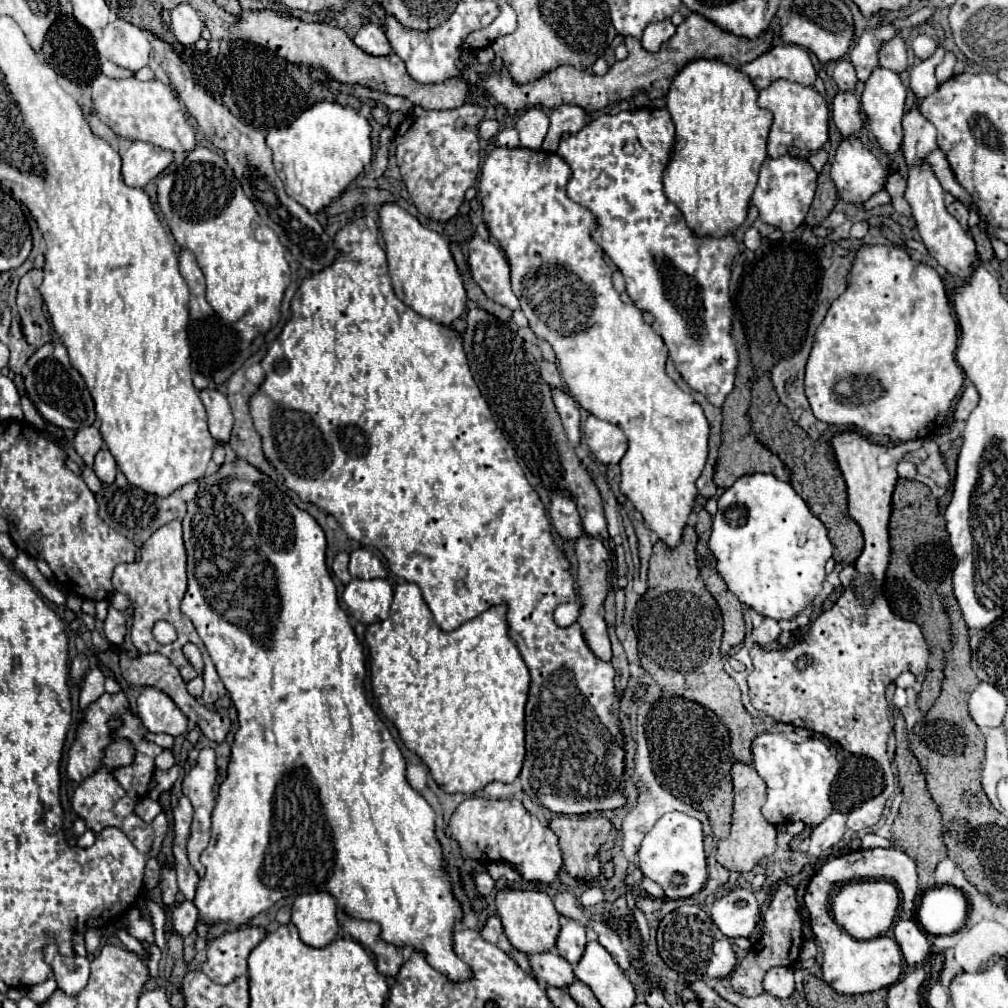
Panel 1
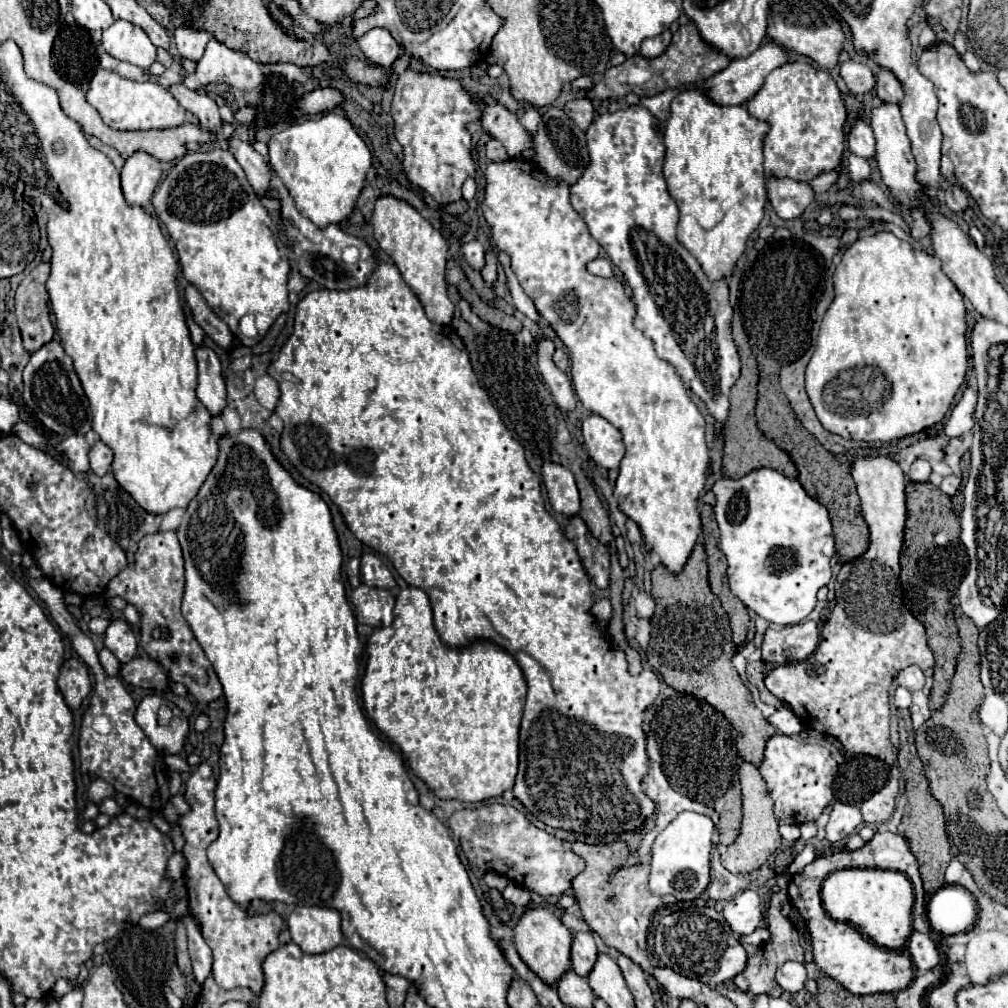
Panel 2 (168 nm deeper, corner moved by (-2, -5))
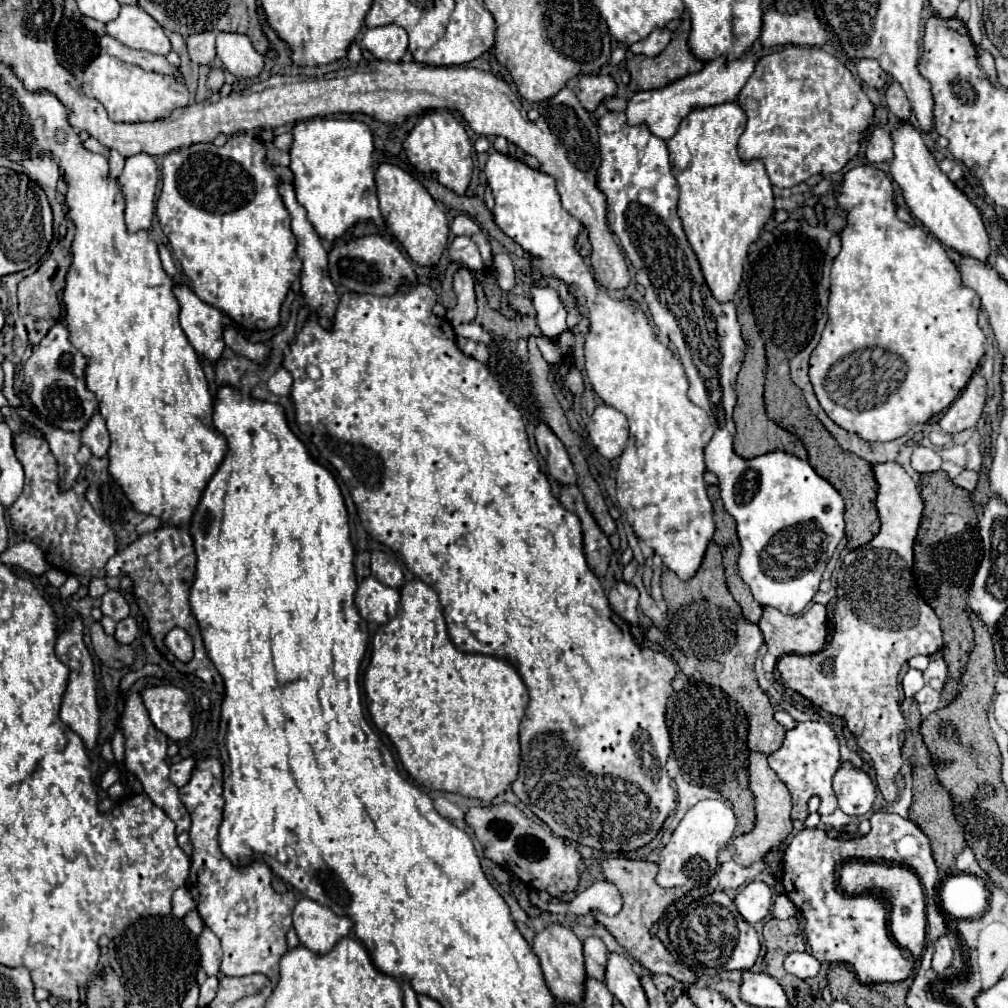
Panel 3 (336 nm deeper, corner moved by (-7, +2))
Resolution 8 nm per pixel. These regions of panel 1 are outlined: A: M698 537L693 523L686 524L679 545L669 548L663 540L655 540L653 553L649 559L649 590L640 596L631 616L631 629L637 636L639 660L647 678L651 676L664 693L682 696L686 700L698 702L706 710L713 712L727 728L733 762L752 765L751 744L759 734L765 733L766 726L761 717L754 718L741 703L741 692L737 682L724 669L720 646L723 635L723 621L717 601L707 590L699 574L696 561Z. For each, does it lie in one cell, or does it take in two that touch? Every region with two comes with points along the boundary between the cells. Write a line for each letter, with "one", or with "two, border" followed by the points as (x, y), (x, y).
A: one

